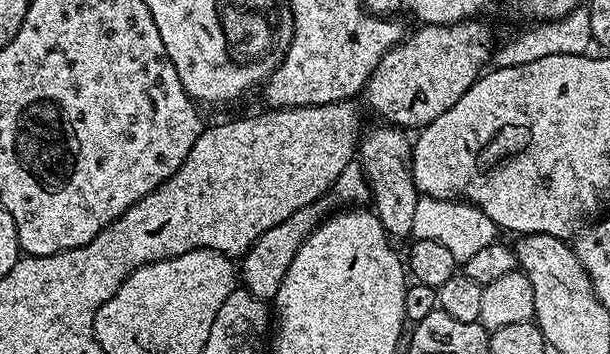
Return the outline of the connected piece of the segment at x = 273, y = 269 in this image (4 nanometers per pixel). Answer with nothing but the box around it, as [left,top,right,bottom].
[240,160,372,299]

